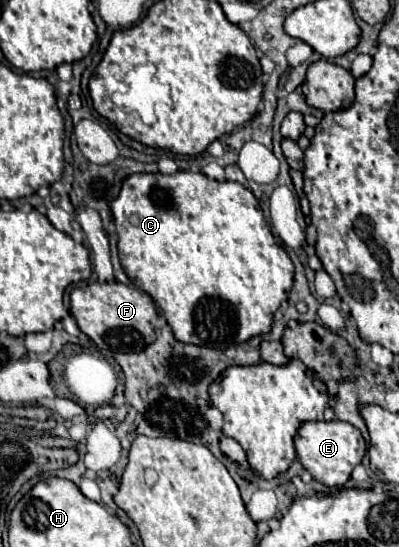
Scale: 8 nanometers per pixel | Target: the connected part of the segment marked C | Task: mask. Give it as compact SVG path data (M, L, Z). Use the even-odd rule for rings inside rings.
M179 170L177 174L171 174L171 176L165 176L165 174L131 174L123 182L119 196L109 204L109 208L111 208L113 220L115 220L115 228L117 228L117 250L119 250L119 260L121 260L125 274L129 276L129 280L133 282L135 288L147 292L153 298L153 302L163 310L163 316L167 318L167 322L173 328L173 334L179 342L225 350L229 346L237 346L241 342L247 342L253 336L267 334L271 330L273 314L279 310L281 302L287 300L287 296L293 288L293 262L291 262L289 254L285 252L285 248L275 240L271 226L269 226L263 210L259 208L257 198L243 184L231 182L231 180L217 182L217 180L211 180L203 172L197 172L197 170Z

